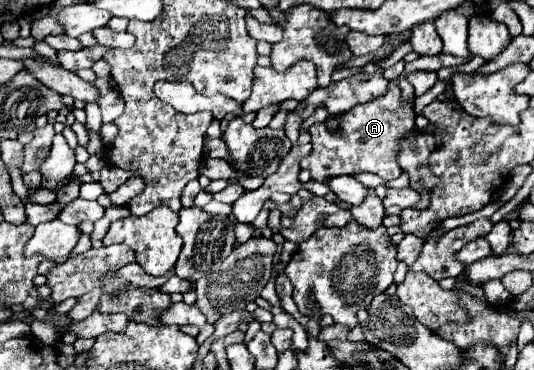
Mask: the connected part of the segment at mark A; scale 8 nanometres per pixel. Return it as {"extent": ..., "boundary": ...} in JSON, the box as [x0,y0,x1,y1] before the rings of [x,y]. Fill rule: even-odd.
{"extent":[299,79,417,185],"boundary":[[[401,79],[389,81],[389,89],[385,95],[369,103],[361,103],[349,109],[347,113],[339,115],[337,117],[339,127],[335,131],[331,131],[325,121],[309,127],[313,149],[307,157],[301,159],[299,165],[301,169],[307,169],[311,173],[313,181],[327,185],[331,177],[355,175],[361,171],[375,173],[383,181],[393,181],[401,175],[401,167],[397,163],[399,147],[401,147],[401,141],[405,139],[405,133],[415,129],[417,115],[413,109],[413,99],[403,101],[399,81]]]}

